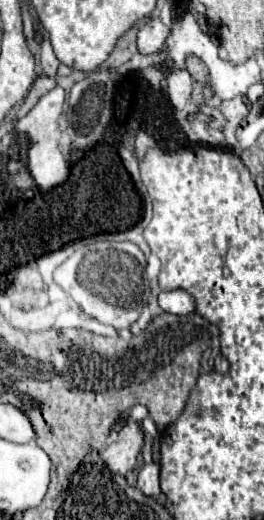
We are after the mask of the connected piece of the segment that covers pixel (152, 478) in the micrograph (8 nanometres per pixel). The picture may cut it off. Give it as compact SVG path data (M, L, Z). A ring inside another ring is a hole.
M156 463L142 465L138 473L138 487L148 497L158 497L160 491L160 467Z

